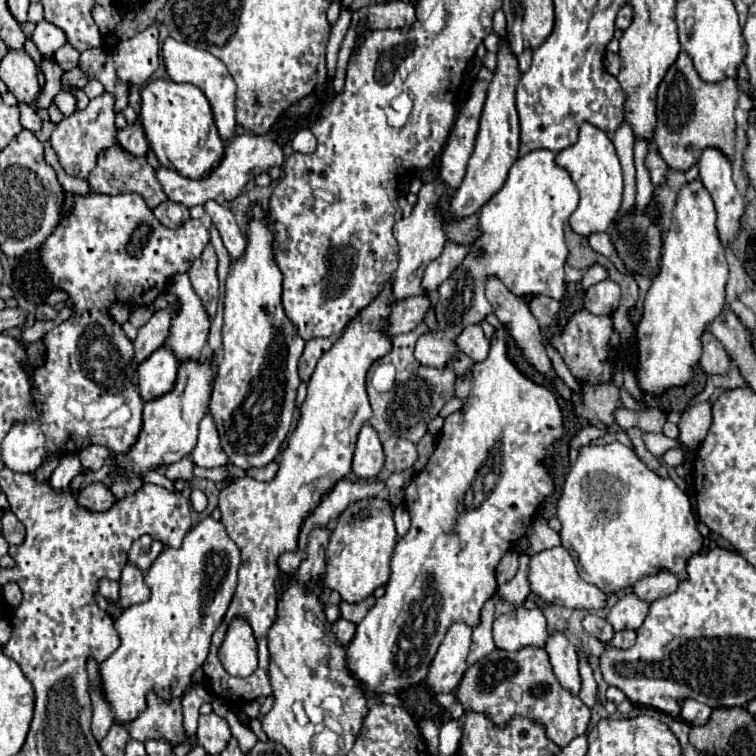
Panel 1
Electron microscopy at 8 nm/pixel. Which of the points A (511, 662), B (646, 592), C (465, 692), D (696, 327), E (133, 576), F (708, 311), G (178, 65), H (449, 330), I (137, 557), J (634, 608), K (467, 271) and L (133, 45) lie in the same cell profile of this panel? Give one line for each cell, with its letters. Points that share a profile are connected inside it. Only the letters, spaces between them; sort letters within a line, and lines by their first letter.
A C
B
D F
E
G
H K
I
J
L

